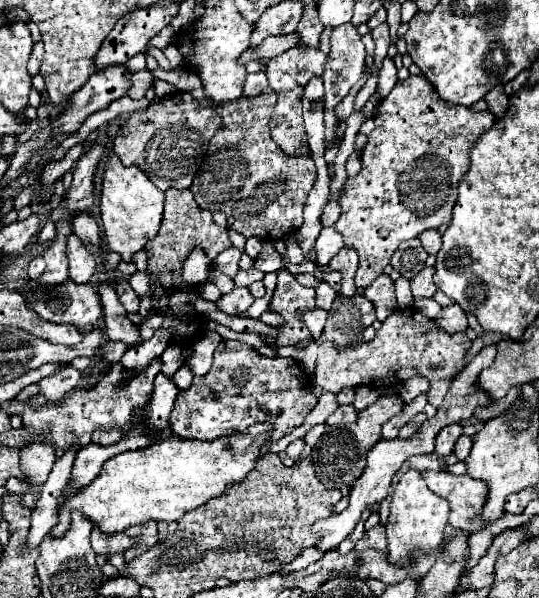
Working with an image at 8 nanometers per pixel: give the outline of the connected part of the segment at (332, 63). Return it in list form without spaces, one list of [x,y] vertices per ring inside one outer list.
[[[344,23],[340,27],[334,27],[332,37],[330,37],[330,53],[328,53],[328,59],[324,65],[324,75],[322,75],[322,79],[324,79],[324,101],[326,101],[326,113],[324,113],[324,125],[326,125],[326,141],[324,143],[326,143],[326,147],[332,147],[336,141],[334,129],[336,129],[338,119],[334,117],[332,107],[338,101],[342,101],[342,97],[346,97],[346,93],[352,89],[352,85],[362,77],[364,57],[366,57],[366,51],[364,51],[364,43],[362,43],[358,29],[352,23]]]

